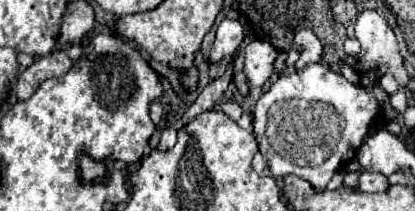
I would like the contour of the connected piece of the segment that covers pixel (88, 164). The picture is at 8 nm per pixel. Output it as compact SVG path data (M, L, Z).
M82 156L80 158L80 176L84 182L96 182L106 176L106 162L96 162L94 158Z

